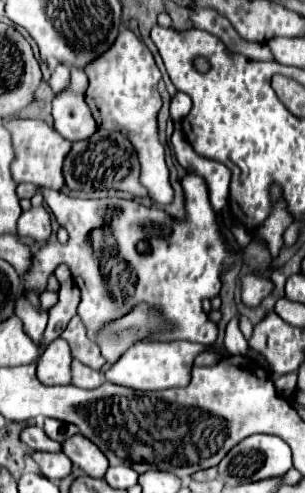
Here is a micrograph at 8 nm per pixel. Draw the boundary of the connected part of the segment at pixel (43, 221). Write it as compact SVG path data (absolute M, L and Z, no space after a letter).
M31 207L19 217L19 233L23 237L35 237L37 243L45 243L51 235L49 211L45 207Z

